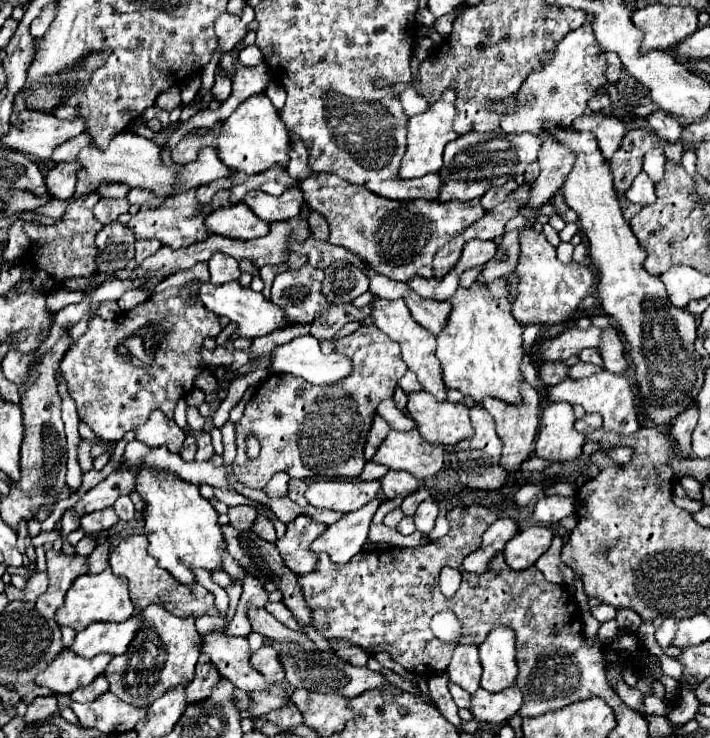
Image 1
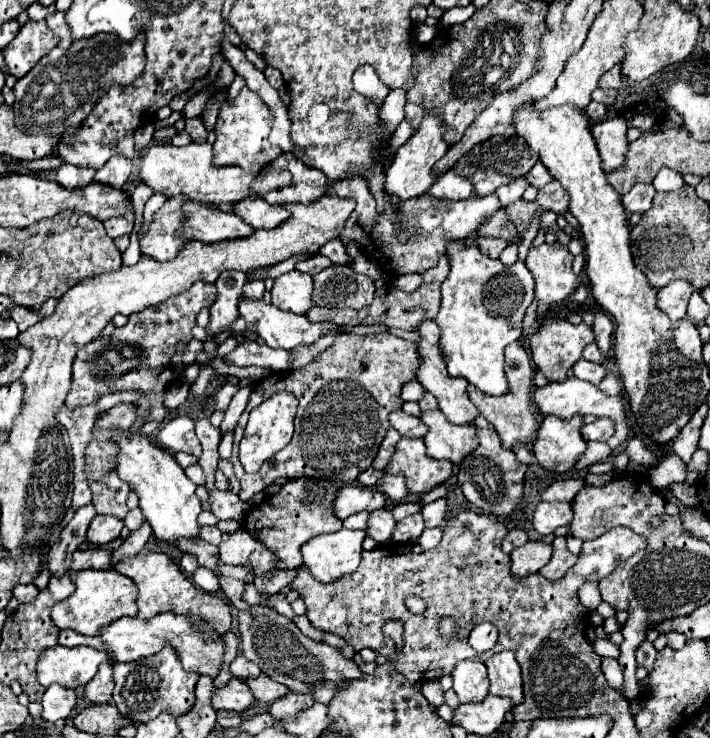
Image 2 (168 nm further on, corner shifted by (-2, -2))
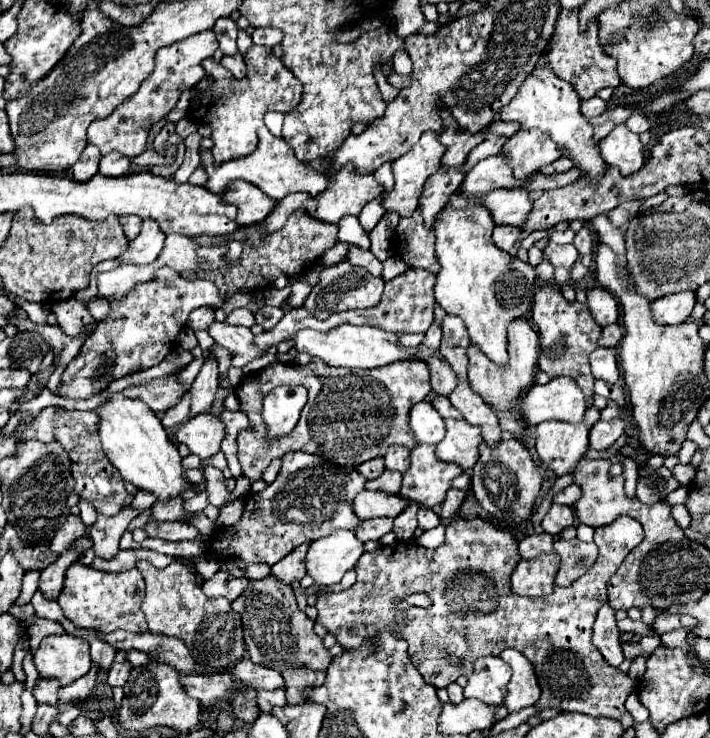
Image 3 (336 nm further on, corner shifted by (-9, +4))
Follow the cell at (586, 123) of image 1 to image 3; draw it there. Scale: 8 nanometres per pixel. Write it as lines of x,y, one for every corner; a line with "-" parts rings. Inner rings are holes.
617,124
607,134
607,138
599,142
599,148
601,148
601,158
609,166
617,166
623,176
633,174
645,164
639,134
631,132
625,124

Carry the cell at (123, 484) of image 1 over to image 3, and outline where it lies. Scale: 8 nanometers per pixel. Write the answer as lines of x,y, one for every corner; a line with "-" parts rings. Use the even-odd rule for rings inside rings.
71,546
67,548
53,564
49,564
43,572
41,572
41,580
39,580
39,590
45,594
45,598
49,600
57,600
61,588
63,588
63,582
65,582
65,572
67,568
77,562
81,556
81,552

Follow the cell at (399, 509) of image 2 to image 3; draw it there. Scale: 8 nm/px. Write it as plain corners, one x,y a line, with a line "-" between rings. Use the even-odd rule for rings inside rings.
409,502
407,508
395,518
393,532
399,536
399,540
405,540
405,542
411,540
415,528
417,528
417,510
419,510
419,504
417,502

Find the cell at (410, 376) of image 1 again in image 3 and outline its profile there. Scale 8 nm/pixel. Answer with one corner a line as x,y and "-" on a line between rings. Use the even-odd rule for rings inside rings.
435,396
431,400
431,406
443,416
443,418
455,418
455,420
461,420
461,414
451,406
451,402
445,398
445,396

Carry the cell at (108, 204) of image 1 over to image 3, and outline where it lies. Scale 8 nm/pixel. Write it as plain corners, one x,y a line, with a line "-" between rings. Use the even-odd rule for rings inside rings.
121,216
119,222
121,222
123,232
125,232
125,236
127,236
129,240
137,238
137,234
139,234
139,230
141,230
141,218
137,218
137,216

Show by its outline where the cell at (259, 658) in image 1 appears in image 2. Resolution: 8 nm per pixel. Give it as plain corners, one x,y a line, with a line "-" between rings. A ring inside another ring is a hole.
260,674
258,678
246,680
246,684
248,684
250,690
254,692
254,696
258,696
258,702
260,702
260,704
270,704
270,702
282,698
282,696
288,692
286,686
282,686
282,684
278,684
278,682
272,682
272,680
270,680
268,676
264,676
264,674

